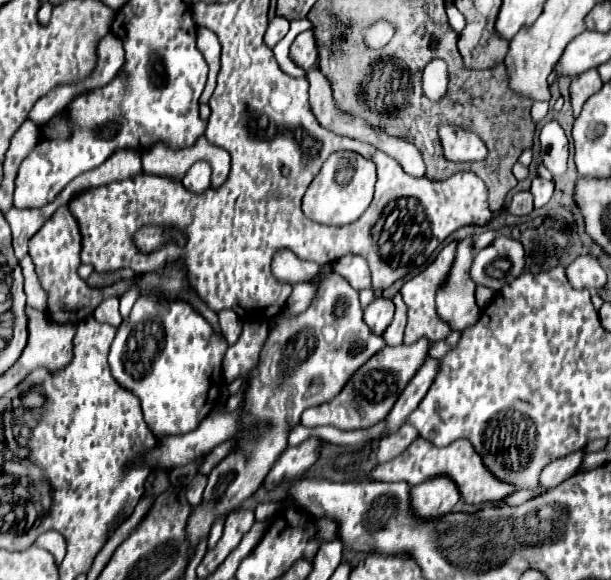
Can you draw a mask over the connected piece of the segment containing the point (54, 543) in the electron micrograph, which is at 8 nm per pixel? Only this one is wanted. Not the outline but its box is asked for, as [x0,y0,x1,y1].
[35,530,67,564]

